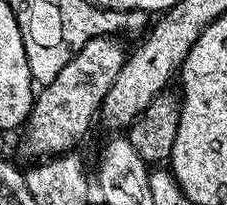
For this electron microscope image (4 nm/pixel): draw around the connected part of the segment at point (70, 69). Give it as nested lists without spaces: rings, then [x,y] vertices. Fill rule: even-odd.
[[[102,35],[89,41],[76,51],[75,56],[53,77],[53,81],[42,84],[35,96],[35,104],[22,132],[23,140],[19,143],[19,151],[27,161],[42,161],[48,157],[65,155],[76,150],[75,146],[87,135],[91,122],[100,114],[105,93],[121,73],[121,65],[128,57],[123,51],[118,38]]]

